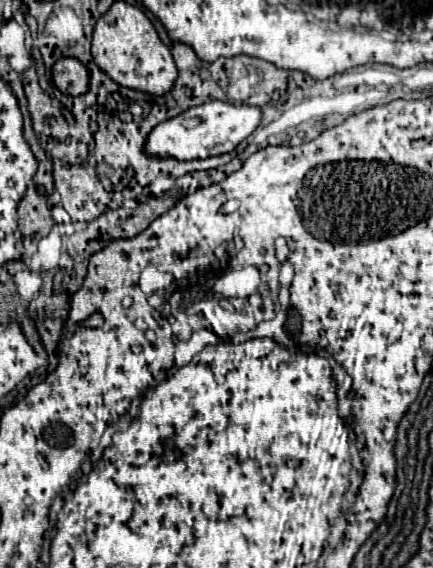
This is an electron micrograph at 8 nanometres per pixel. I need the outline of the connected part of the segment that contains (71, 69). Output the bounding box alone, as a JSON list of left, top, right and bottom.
[52,58,88,96]

